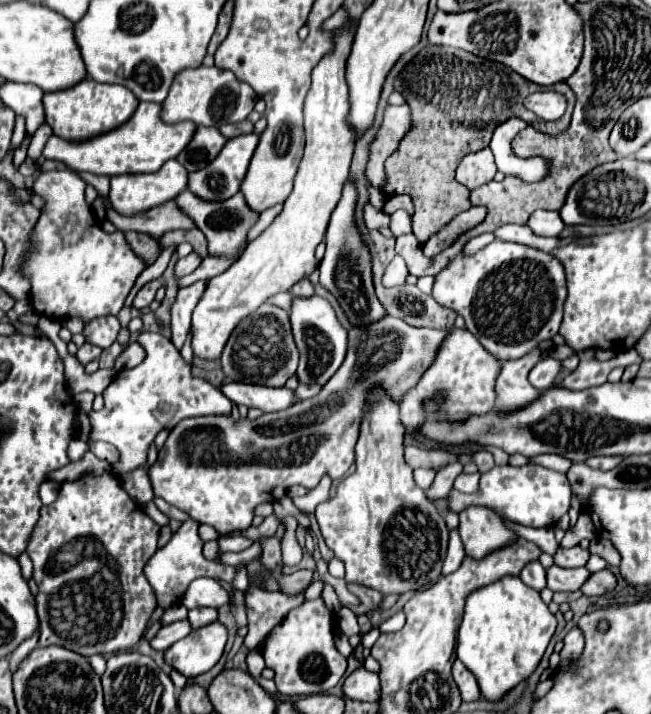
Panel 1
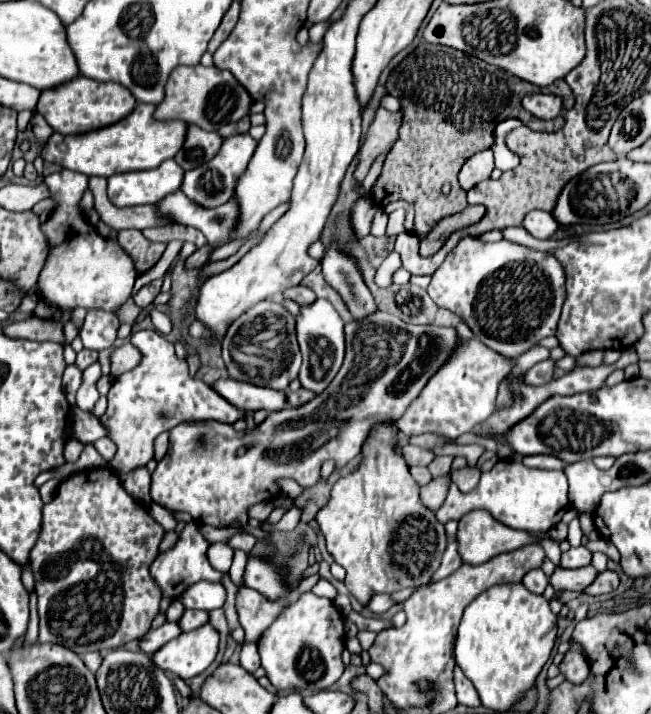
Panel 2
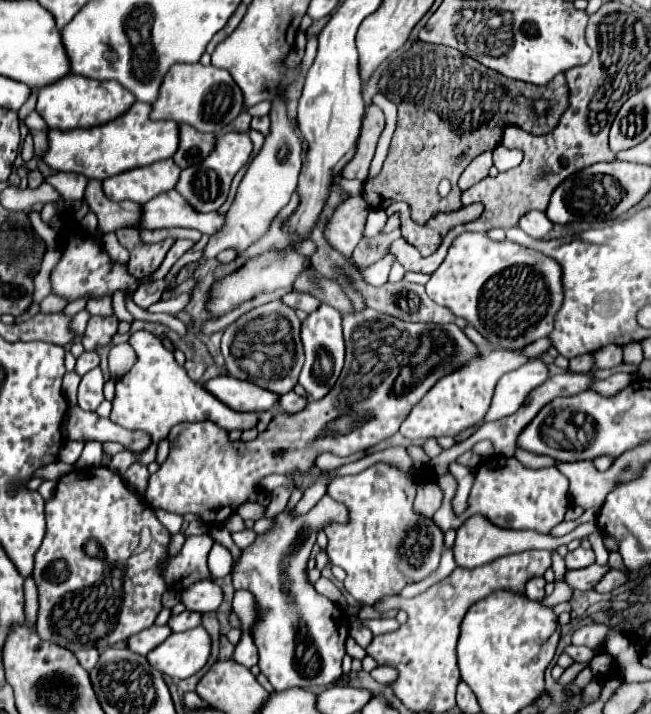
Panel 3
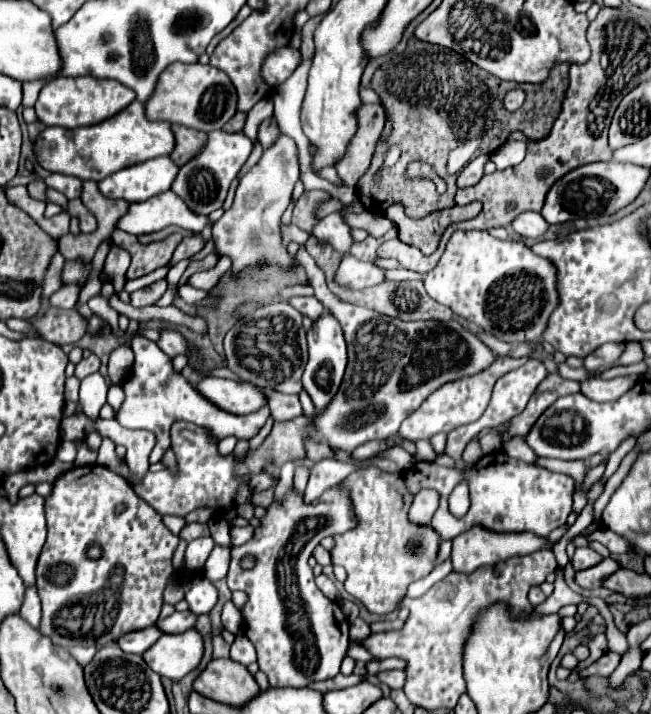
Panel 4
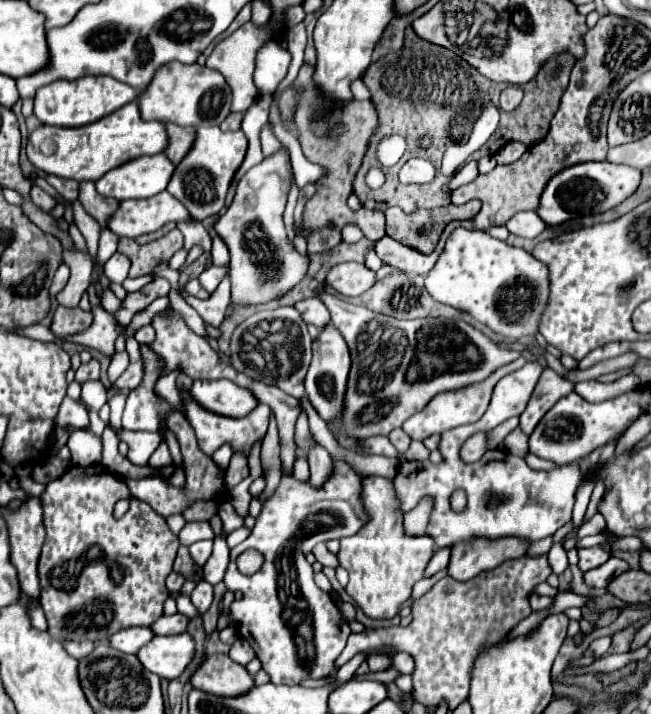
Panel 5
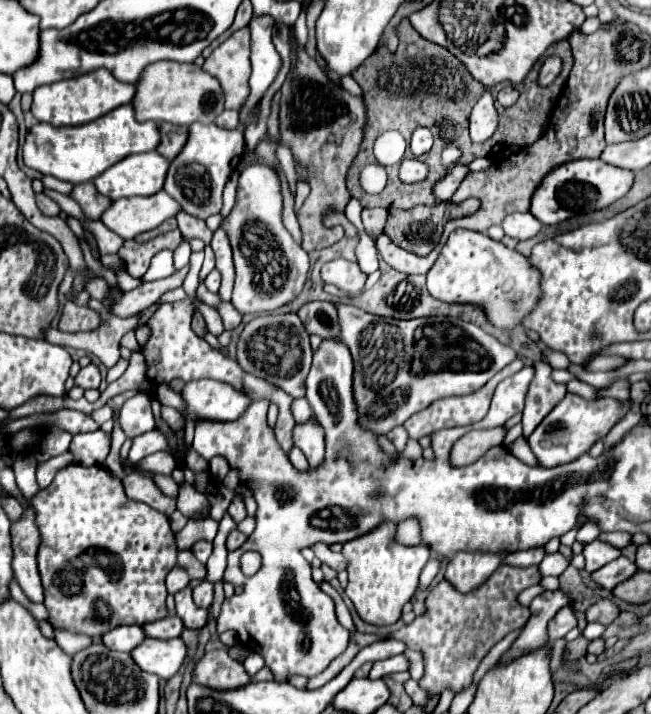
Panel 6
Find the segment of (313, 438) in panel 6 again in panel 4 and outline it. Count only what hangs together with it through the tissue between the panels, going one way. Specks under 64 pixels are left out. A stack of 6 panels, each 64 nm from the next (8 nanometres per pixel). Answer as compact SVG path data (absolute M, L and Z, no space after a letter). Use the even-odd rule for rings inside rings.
M324 458L324 460L316 462L310 470L310 480L308 480L308 486L306 486L306 492L304 492L304 500L306 502L316 500L326 488L336 486L346 476L350 476L354 470L358 470L358 468L350 466L350 464L348 466L340 464L340 462L330 460L330 458Z

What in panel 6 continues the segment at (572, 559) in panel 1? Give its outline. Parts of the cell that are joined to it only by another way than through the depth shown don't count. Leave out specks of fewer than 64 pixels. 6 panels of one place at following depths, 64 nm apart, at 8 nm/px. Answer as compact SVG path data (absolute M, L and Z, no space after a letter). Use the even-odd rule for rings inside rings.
M594 540L592 544L588 544L584 548L584 558L586 558L586 572L596 572L598 568L606 566L610 560L616 560L618 556L622 556L620 548L608 544L608 542L600 542L600 540Z

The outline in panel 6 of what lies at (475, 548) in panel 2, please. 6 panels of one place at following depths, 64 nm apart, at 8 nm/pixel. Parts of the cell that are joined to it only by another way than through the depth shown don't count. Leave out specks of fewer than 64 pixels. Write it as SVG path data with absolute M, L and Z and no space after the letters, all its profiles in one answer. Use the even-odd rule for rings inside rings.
M458 552L452 556L444 578L462 594L468 594L482 586L488 576L500 566L504 554L490 552Z

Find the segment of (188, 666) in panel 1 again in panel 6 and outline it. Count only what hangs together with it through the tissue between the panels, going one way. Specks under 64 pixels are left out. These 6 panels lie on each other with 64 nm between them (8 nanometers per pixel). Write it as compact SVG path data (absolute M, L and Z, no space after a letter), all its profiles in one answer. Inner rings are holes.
M146 638L142 640L140 646L136 646L130 652L130 656L144 672L156 674L166 680L172 678L182 666L186 656L186 646L182 638L172 638L172 640Z

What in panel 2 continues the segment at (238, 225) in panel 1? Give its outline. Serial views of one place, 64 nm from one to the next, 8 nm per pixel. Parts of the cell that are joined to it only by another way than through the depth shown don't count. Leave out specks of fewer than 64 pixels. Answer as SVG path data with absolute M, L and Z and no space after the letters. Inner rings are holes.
M176 190L176 194L164 196L164 200L156 204L156 208L160 208L164 216L172 216L172 220L176 220L178 224L188 224L198 228L212 246L226 244L230 240L232 228L238 222L238 208L234 198L224 206L206 210L194 204L190 198L186 198L180 190Z

